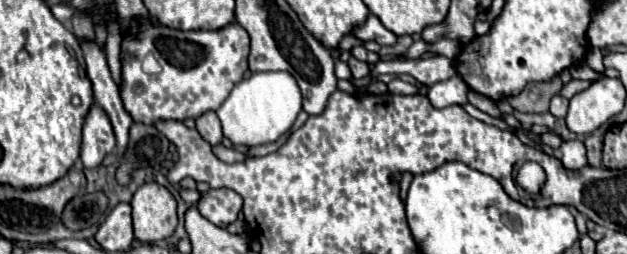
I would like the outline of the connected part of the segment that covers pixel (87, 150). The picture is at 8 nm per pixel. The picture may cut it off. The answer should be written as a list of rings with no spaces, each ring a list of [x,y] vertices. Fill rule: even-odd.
[[[94,104],[84,122],[80,160],[86,168],[96,168],[102,164],[104,156],[110,154],[114,148],[116,148],[116,138],[112,124],[104,114],[104,110],[98,104]]]

